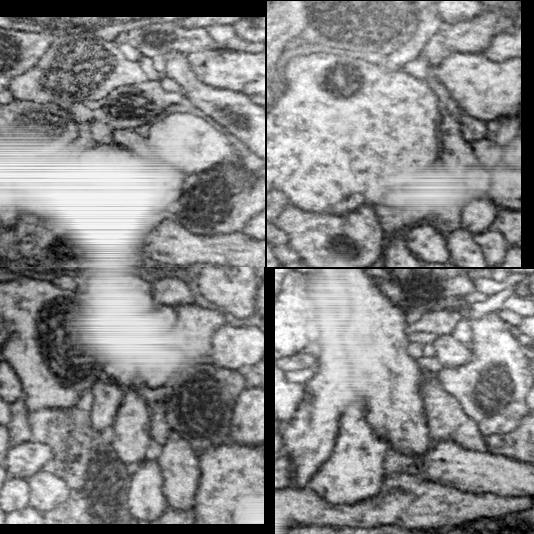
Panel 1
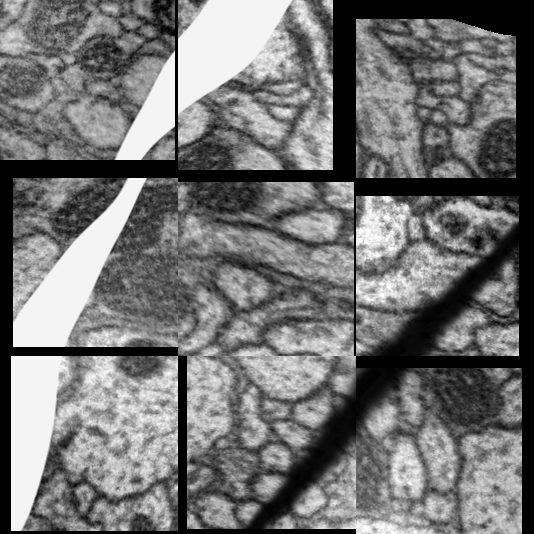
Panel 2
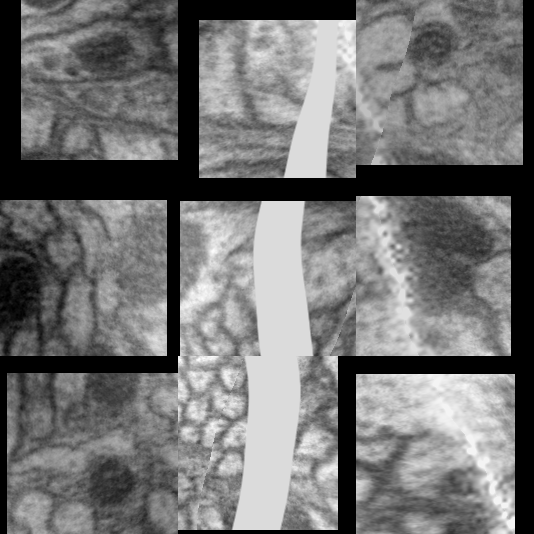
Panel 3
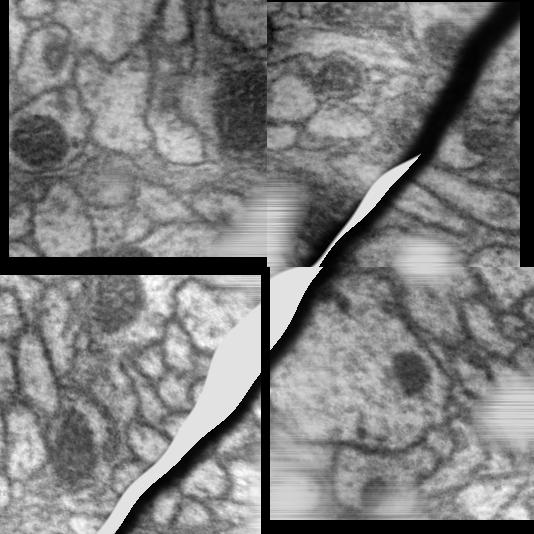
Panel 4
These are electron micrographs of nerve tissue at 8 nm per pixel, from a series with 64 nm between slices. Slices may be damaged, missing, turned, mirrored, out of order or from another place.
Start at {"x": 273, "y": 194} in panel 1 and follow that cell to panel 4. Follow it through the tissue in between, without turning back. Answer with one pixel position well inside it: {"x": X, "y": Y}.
{"x": 441, "y": 441}

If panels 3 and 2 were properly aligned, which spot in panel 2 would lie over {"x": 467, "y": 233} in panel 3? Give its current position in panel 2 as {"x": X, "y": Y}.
{"x": 82, "y": 215}

